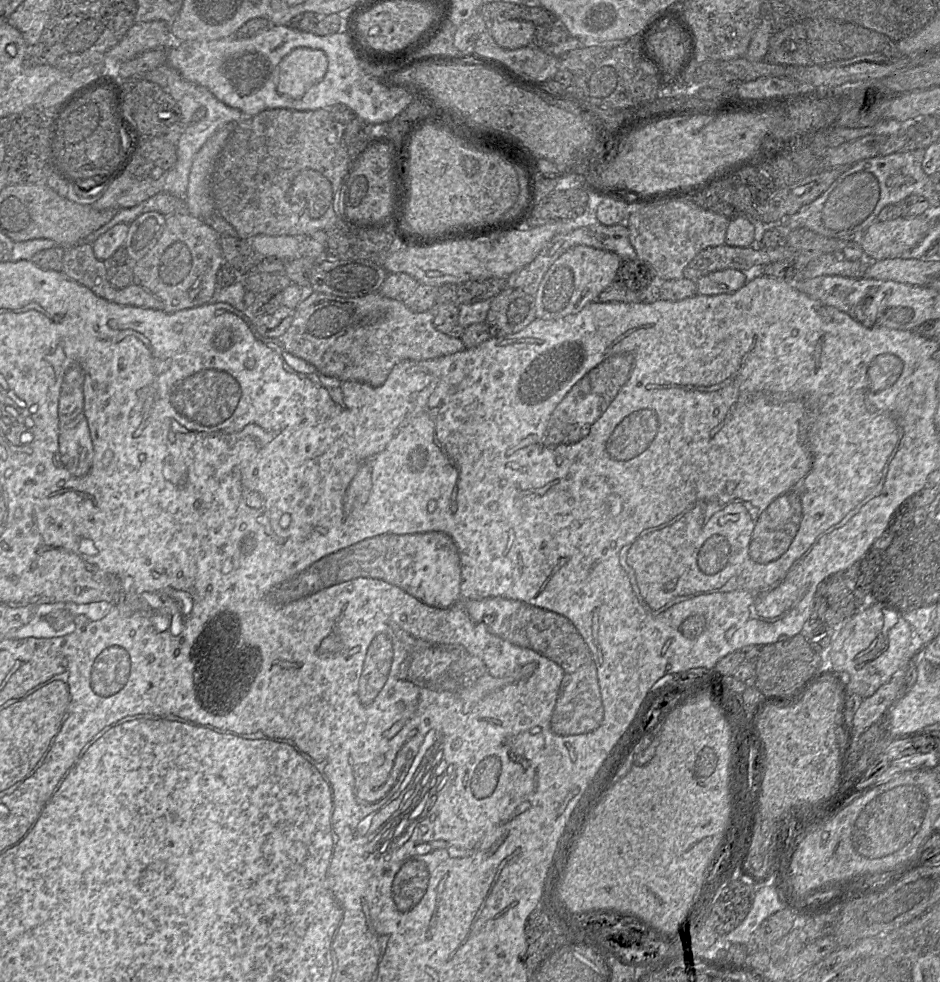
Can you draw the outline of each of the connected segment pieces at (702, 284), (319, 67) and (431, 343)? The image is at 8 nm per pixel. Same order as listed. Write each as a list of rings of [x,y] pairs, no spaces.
[[[725,269],[709,273],[696,280],[697,294],[731,294],[739,290],[749,280],[751,274],[740,270]]]
[[[296,48],[277,69],[276,91],[282,97],[301,98],[327,72],[327,57],[321,50]]]
[[[306,289],[304,300],[295,308],[291,326],[275,340],[287,352],[312,364],[326,376],[366,383],[373,387],[381,386],[399,362],[429,360],[466,349],[460,338],[448,336],[434,327],[433,312],[413,312],[403,301],[385,297],[379,292],[348,298]]]

